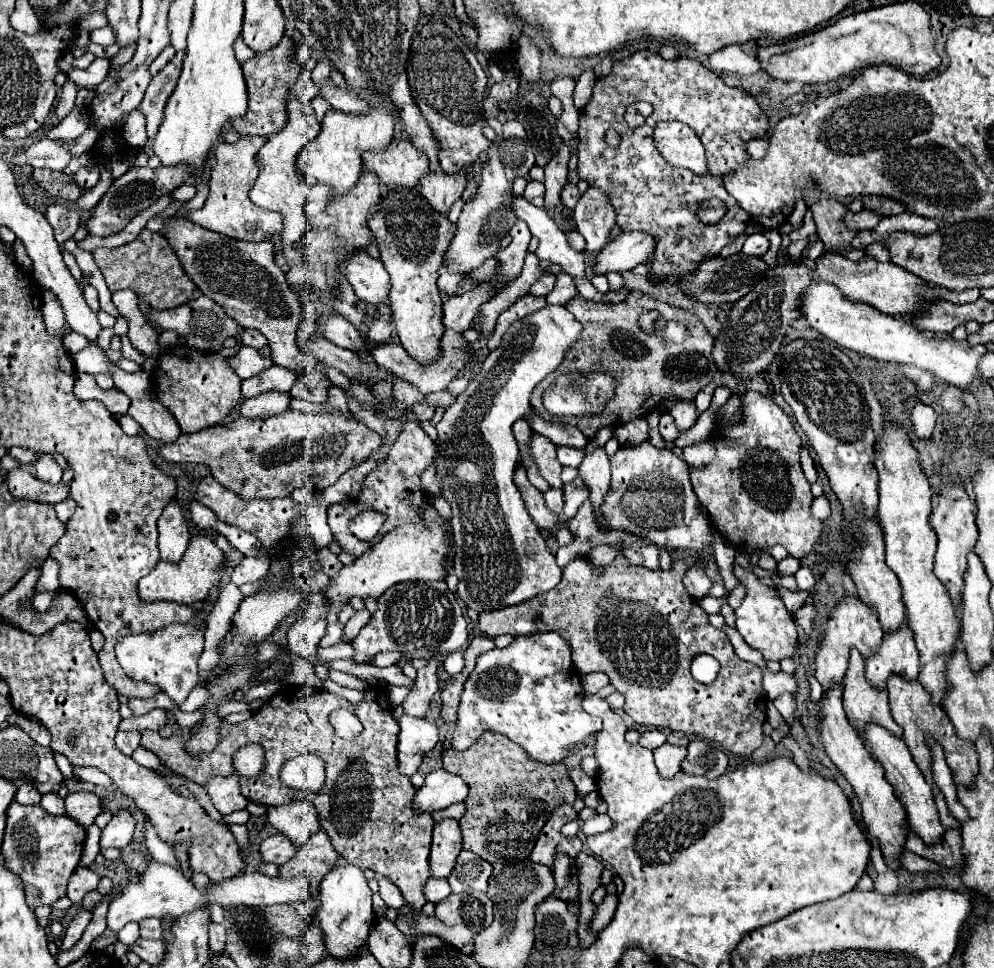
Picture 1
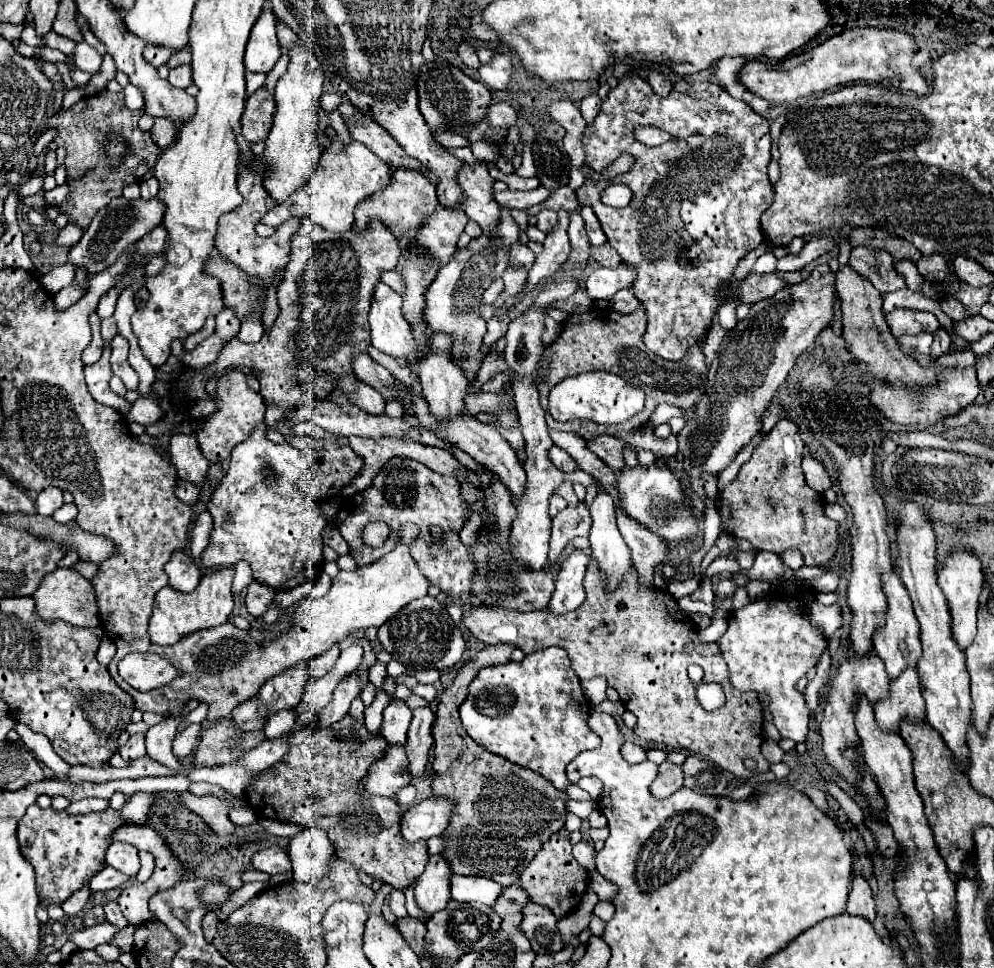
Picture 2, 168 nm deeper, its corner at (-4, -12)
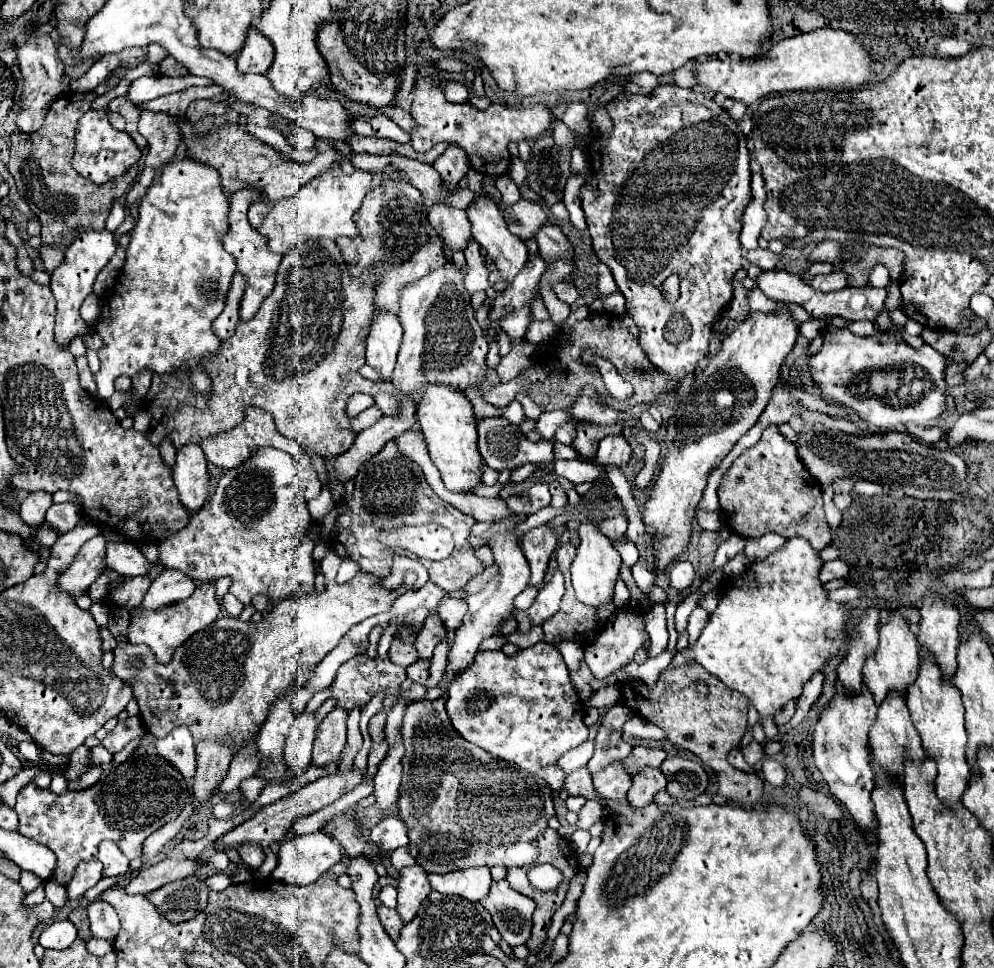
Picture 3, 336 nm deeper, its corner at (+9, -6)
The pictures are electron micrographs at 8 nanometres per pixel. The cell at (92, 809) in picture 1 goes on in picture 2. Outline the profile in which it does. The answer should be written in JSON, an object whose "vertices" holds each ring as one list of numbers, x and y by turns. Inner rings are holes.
{"vertices":[[84,798,80,802,72,802,66,812,70,816,78,816,78,814,90,814,90,812,102,812,108,808,108,800,100,800,100,798]]}

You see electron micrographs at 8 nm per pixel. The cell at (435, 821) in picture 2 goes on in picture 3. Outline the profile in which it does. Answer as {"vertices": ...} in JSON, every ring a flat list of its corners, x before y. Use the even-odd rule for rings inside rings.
{"vertices":[[387,816,379,820,379,824,369,834,371,842,385,854,391,854,399,846,407,846,407,828,397,816]]}

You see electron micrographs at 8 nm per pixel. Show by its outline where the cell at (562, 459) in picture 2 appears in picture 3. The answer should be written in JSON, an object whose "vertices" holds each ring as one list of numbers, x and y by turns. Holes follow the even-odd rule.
{"vertices":[[485,418,477,422,477,432,479,432,479,452,483,456,483,462,501,472,501,470,515,470,527,462,551,462,553,460,553,444,549,440,541,440,541,442,531,442,527,440,527,436,517,430,519,426,511,424,507,418]]}

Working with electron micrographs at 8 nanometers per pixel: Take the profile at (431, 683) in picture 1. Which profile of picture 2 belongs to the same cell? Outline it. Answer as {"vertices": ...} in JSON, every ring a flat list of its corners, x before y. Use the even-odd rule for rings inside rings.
{"vertices":[[430,706,424,708,416,708,412,710,414,718,410,722,410,730,408,730,408,758,410,758,410,774,412,776,420,776,426,768,428,762,428,752,434,744,432,738,432,724,434,724,434,712]]}

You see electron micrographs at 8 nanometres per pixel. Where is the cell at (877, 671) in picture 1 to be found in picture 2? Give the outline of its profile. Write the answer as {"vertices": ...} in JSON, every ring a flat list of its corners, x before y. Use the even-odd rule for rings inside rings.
{"vertices":[[906,668,898,678,890,680,888,696,874,704,874,714,882,730,898,730,898,722,904,716,910,716,910,720,926,716,916,668]]}

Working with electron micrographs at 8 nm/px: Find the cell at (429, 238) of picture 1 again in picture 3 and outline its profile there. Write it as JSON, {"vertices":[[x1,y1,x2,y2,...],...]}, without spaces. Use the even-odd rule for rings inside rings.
{"vertices":[[427,384,425,394,417,408,417,418,427,442,429,456,439,468,445,488,451,492,461,492,461,494,473,492,481,484,483,462,477,450,477,418,465,394,453,386]]}

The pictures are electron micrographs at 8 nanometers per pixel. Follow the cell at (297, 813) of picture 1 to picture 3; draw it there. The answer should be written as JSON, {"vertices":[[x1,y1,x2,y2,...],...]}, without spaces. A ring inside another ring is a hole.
{"vertices":[[319,830,287,840,279,850,279,864,271,876,287,884,307,886,337,862,341,862,341,846]]}

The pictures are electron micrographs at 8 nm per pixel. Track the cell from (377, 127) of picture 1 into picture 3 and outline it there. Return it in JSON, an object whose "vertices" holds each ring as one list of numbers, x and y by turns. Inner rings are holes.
{"vertices":[[325,172,321,180,311,180,299,188,299,192,291,198,275,202,259,232,269,240,271,252,285,256,297,244,305,244,311,240,337,240,339,236,357,236,359,230,353,222,353,214,359,210,365,194,369,192,371,174,353,172,351,176]]}

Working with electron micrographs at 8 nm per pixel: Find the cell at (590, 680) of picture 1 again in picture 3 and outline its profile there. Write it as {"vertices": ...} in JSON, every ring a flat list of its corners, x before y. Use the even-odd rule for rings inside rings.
{"vertices":[[605,686,605,688,599,688,597,692,591,694,589,698,589,706,591,708,609,708,609,706,615,706,621,698,621,692,613,686]]}

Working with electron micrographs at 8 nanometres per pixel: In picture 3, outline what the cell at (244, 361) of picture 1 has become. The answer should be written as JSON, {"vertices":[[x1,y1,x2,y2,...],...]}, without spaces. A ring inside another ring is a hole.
{"vertices":[[353,394,353,396,349,396,349,400,347,400,347,416,349,416,349,418,355,418,359,412,363,412,365,408,369,408,369,406,373,406,373,404,375,404,375,400,373,400,371,396]]}

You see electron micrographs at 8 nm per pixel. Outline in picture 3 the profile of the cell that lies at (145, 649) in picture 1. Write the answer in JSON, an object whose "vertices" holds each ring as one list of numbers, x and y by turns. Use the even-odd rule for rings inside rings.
{"vertices":[[179,726,169,736,155,740,153,746,163,758,167,758,171,764,175,764,177,770,185,778,191,780,195,776,195,770,197,770,195,742,193,742,193,738,185,726]]}

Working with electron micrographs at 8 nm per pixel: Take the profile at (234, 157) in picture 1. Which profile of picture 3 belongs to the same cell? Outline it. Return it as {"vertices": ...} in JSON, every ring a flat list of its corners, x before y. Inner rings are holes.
{"vertices":[[239,190,237,194,231,196,229,232,223,238,225,250,237,258,237,270,241,270,247,276,247,290,245,290,243,300,241,300,241,318,243,320,253,318,257,314,257,310,261,308,263,300,273,292,275,272,277,272,279,262,281,262,281,256,269,250,265,236,261,236,247,220,247,208,257,200,261,200,261,192,257,192,257,190]]}

